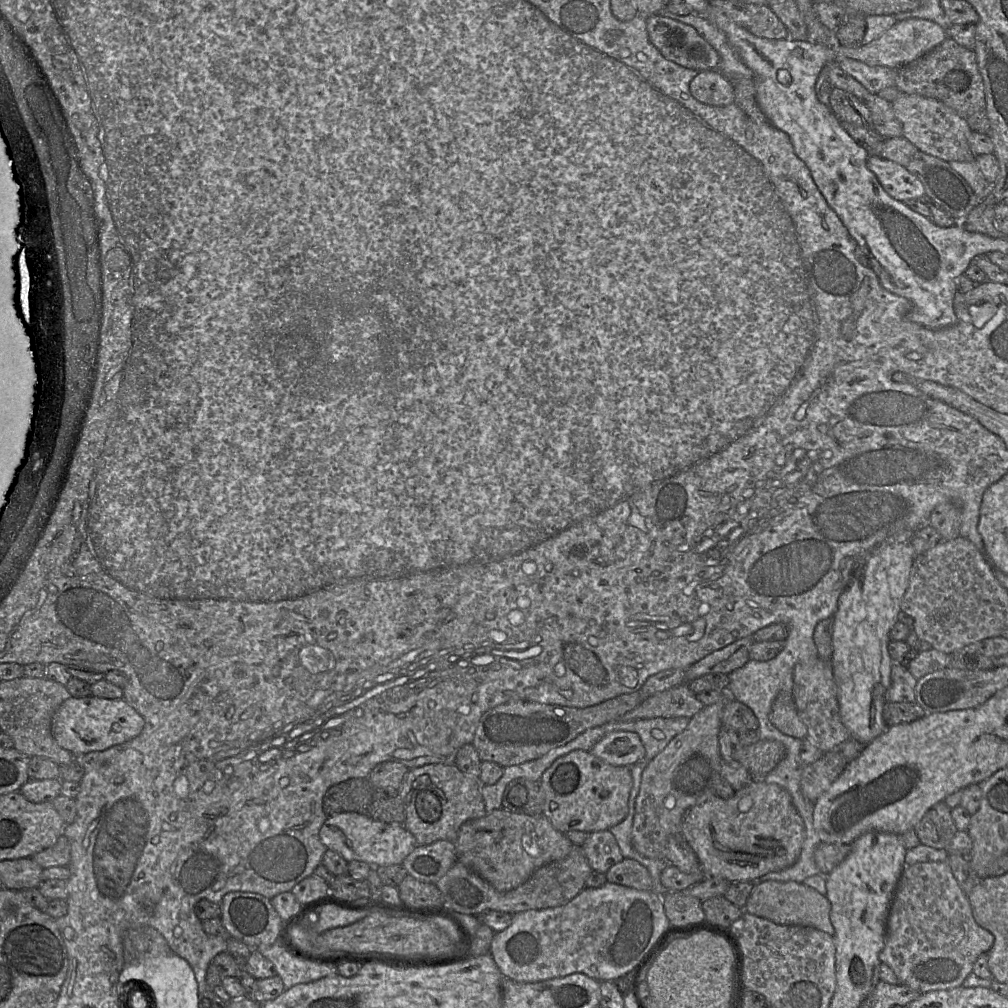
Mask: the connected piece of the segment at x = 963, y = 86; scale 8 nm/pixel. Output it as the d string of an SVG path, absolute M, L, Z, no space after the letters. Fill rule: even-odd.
M947 37L934 50L898 68L895 87L904 94L920 95L942 102L963 118L972 131L989 135L984 84L976 54L973 49L959 45L952 38Z

